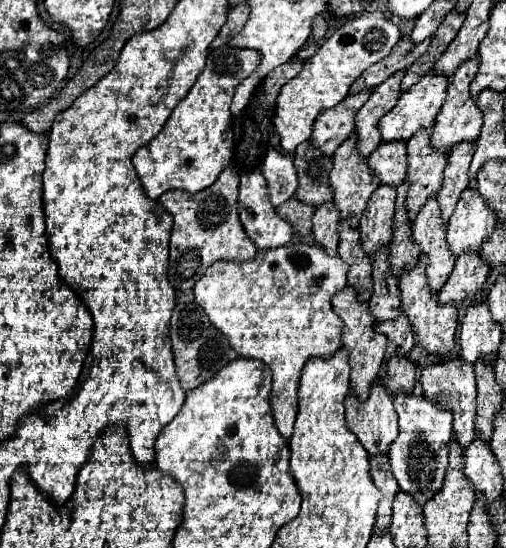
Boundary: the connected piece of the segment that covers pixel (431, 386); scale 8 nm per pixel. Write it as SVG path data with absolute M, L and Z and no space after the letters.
M450 359L448 363L432 365L422 371L420 385L424 395L440 409L450 409L454 415L454 433L462 449L472 443L474 433L474 417L476 417L476 385L474 385L474 369L472 365L464 365L464 359Z

